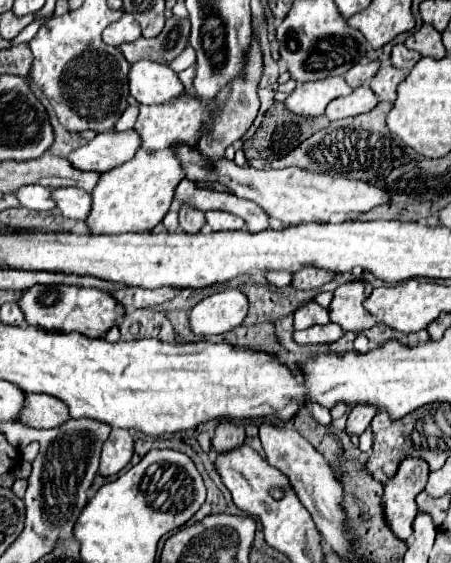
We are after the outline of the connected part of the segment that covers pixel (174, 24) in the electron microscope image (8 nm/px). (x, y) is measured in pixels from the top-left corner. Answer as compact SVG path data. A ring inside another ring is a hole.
M167 19L163 31L153 37L153 39L137 39L135 43L125 43L121 45L121 53L125 55L127 61L137 63L141 59L149 59L155 63L163 63L169 65L183 49L189 37L189 21L187 19Z

